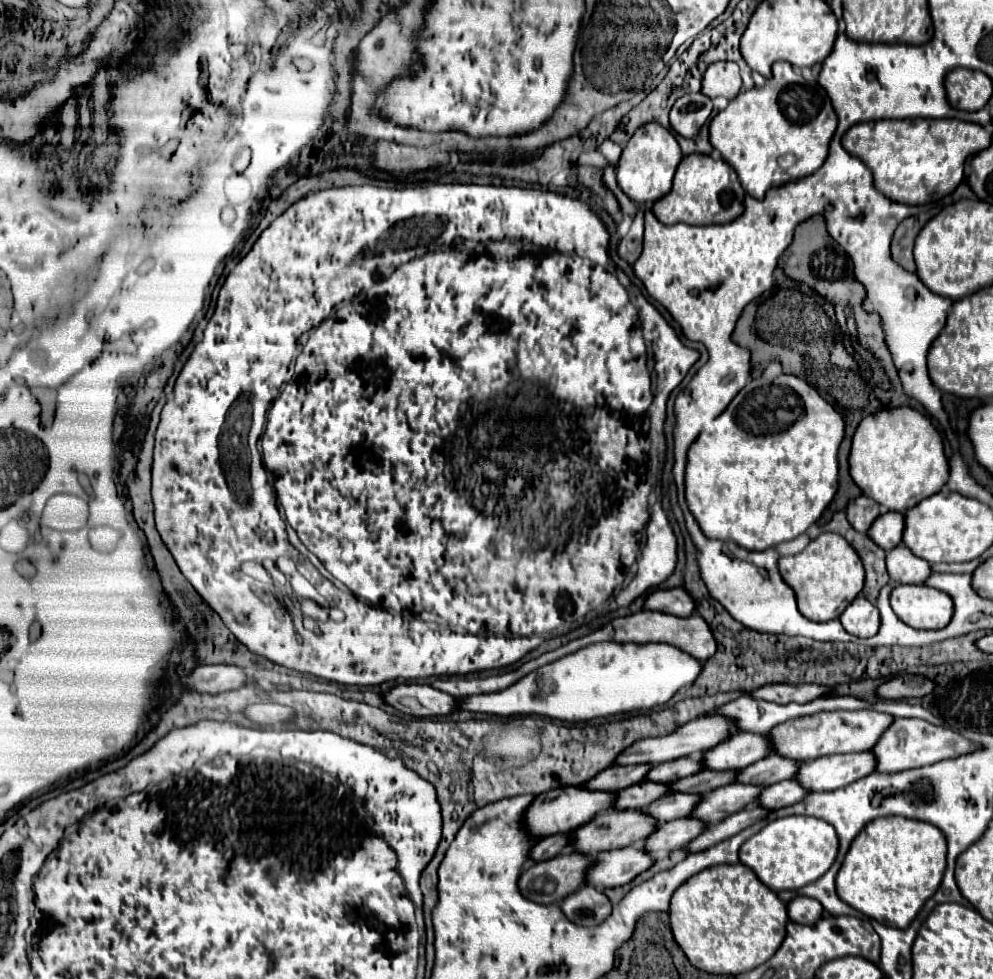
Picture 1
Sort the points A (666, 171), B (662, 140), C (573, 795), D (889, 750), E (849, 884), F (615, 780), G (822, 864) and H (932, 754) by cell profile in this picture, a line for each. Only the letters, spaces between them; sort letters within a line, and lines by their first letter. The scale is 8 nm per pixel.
A B
C
D H
E
F
G

